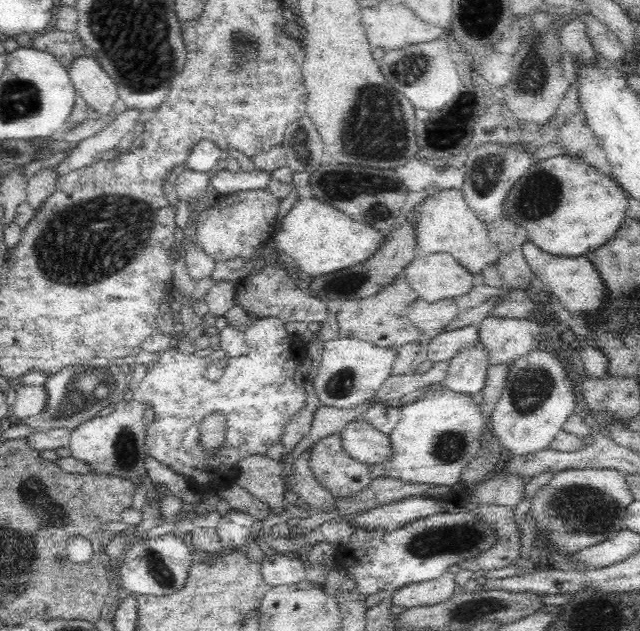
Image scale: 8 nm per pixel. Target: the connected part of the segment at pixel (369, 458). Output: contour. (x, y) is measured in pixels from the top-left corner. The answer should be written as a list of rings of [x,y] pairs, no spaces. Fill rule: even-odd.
[[[362,420],[347,424],[339,435],[349,457],[368,467],[385,463],[393,455],[390,438]]]

